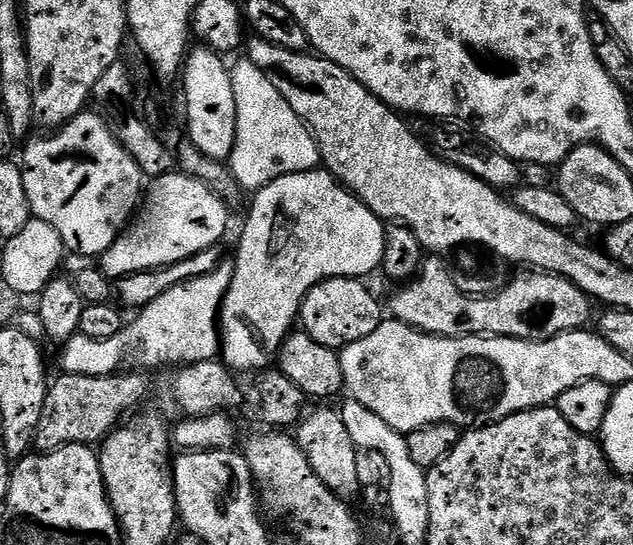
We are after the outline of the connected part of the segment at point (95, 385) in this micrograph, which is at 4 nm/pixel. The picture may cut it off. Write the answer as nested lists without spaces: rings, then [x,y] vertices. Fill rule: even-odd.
[[[61,374],[60,379],[51,380],[48,396],[42,405],[42,417],[38,417],[34,447],[37,452],[56,451],[59,447],[67,447],[69,443],[85,445],[99,444],[110,432],[116,430],[118,424],[148,395],[148,379],[144,375],[103,375],[102,377],[80,377],[78,375]]]

